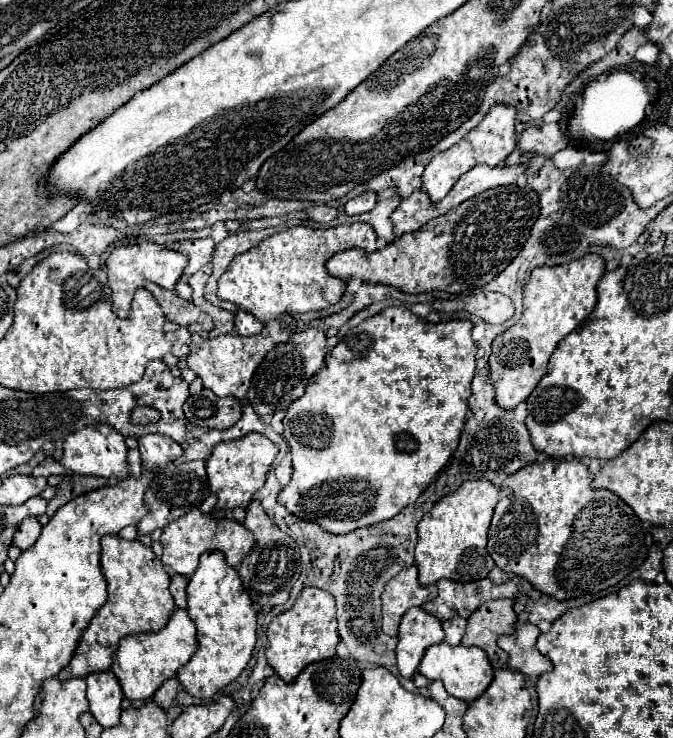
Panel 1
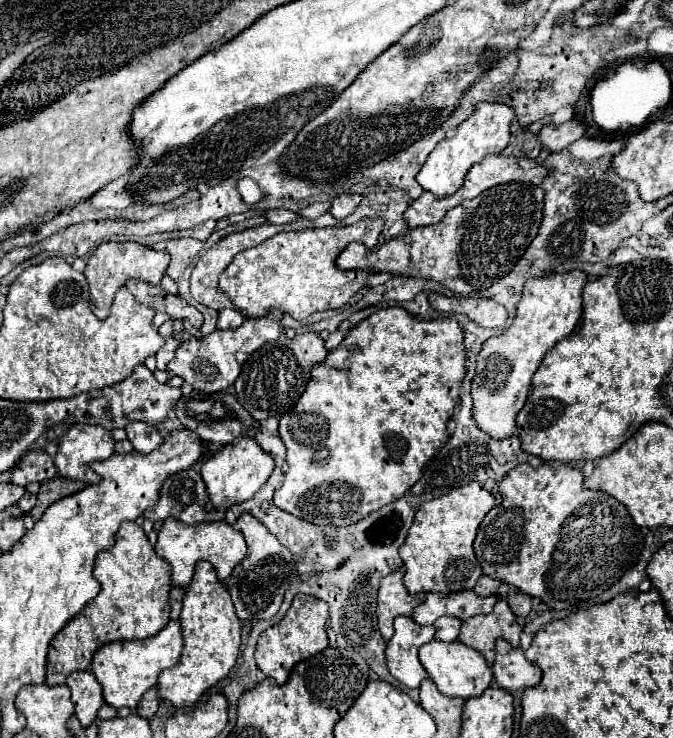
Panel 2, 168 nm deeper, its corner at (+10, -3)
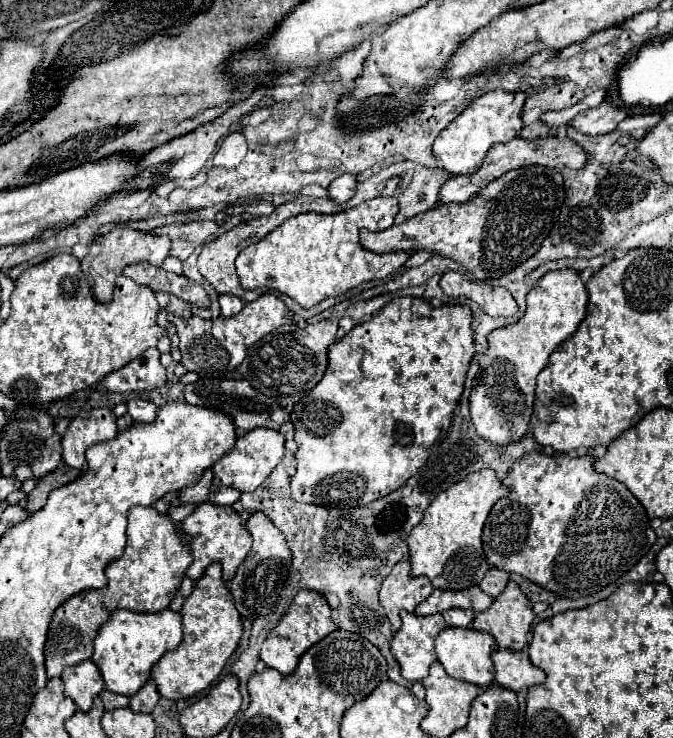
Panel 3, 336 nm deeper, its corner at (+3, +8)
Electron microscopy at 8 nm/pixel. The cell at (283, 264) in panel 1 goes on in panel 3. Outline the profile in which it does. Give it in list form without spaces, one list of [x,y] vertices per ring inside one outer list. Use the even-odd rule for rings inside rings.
[[[373,198],[357,208],[349,208],[341,214],[299,214],[263,240],[247,246],[237,256],[237,276],[245,290],[253,288],[271,288],[279,294],[285,294],[297,300],[303,308],[311,308],[329,296],[345,294],[347,290],[369,282],[381,280],[397,272],[403,262],[409,258],[408,252],[389,252],[373,254],[359,244],[359,230],[385,230],[393,224],[395,214],[399,212],[397,200],[393,198]]]

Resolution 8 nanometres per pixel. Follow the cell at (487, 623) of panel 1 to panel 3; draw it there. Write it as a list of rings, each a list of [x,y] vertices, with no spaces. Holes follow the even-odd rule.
[[[509,580],[505,590],[493,600],[493,604],[475,614],[473,630],[491,634],[499,648],[523,650],[533,624],[533,608],[527,596],[519,590],[517,582]]]

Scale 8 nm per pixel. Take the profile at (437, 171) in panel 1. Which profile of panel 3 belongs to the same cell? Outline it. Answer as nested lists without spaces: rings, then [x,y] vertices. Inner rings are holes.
[[[493,90],[487,92],[479,98],[475,98],[433,142],[433,156],[445,172],[453,176],[469,176],[477,172],[483,164],[483,158],[489,150],[491,144],[497,142],[509,142],[519,136],[519,130],[523,128],[521,122],[521,108],[525,102],[523,92],[503,92],[503,90]]]

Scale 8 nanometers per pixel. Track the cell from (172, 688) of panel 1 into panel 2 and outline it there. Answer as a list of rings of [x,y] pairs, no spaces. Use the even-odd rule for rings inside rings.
[[[152,687],[150,691],[146,691],[146,695],[142,695],[138,707],[136,707],[136,713],[144,719],[150,719],[154,717],[154,713],[158,711],[158,703],[160,703],[160,697],[158,697],[158,689]]]

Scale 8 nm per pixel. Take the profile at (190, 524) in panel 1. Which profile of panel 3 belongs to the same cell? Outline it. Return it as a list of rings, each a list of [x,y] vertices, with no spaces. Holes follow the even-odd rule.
[[[201,504],[197,506],[179,526],[177,526],[177,532],[181,536],[181,542],[183,544],[189,544],[191,548],[191,556],[193,556],[193,562],[191,566],[187,568],[187,576],[193,578],[193,580],[199,580],[205,572],[205,568],[219,560],[221,566],[223,566],[223,580],[231,580],[235,576],[235,570],[237,566],[245,560],[245,556],[249,554],[251,550],[251,536],[247,532],[247,528],[241,524],[241,518],[239,514],[231,508],[231,506],[215,506],[215,504]]]

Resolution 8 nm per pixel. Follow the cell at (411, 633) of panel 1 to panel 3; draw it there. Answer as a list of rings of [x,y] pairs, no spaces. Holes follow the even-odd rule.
[[[401,612],[401,620],[403,626],[391,640],[391,654],[399,662],[405,680],[423,680],[437,660],[433,640],[445,628],[445,620],[441,614],[417,616],[413,612]]]

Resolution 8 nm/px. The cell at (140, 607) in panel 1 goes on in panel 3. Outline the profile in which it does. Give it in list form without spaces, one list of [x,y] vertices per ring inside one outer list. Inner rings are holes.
[[[133,506],[129,510],[127,526],[127,548],[121,558],[113,560],[105,569],[108,583],[101,590],[87,590],[53,614],[49,626],[49,638],[45,644],[45,666],[47,676],[55,678],[67,666],[75,666],[83,660],[89,660],[93,654],[93,640],[99,628],[109,622],[109,616],[115,610],[135,610],[135,612],[161,612],[165,610],[175,592],[185,578],[185,570],[191,564],[191,552],[181,544],[177,536],[177,526],[153,506]]]

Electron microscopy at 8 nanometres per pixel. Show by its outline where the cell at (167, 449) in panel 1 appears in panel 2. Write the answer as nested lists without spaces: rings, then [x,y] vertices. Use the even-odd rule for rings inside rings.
[[[142,421],[130,423],[126,427],[126,435],[132,441],[134,449],[140,451],[140,453],[154,451],[162,443],[162,439],[164,439],[154,425],[148,425],[148,423],[142,423]]]

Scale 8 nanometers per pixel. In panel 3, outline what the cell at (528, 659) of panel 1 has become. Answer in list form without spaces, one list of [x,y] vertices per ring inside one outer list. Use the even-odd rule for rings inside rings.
[[[495,650],[491,660],[495,664],[495,682],[513,692],[545,682],[545,672],[531,664],[525,650]]]

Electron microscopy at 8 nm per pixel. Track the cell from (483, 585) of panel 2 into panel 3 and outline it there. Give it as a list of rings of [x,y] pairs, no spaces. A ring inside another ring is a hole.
[[[489,568],[489,572],[487,572],[487,574],[483,576],[483,580],[479,582],[479,586],[481,586],[481,590],[483,590],[485,594],[489,594],[489,596],[495,598],[495,596],[505,588],[507,582],[509,582],[509,574],[507,574],[507,572]]]

